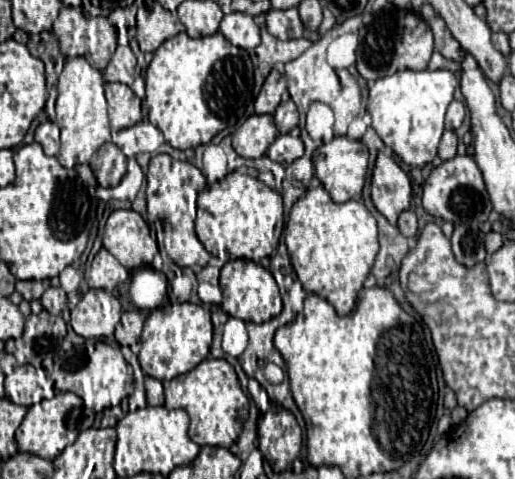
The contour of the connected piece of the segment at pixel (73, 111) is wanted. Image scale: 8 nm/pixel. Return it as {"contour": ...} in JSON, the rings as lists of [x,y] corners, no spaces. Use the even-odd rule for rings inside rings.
{"contour":[[[78,56],[66,60],[64,70],[58,78],[56,98],[56,124],[60,128],[60,154],[58,160],[66,168],[76,164],[88,164],[92,154],[106,142],[110,142],[110,124],[104,98],[102,74],[88,64],[86,58]]]}

